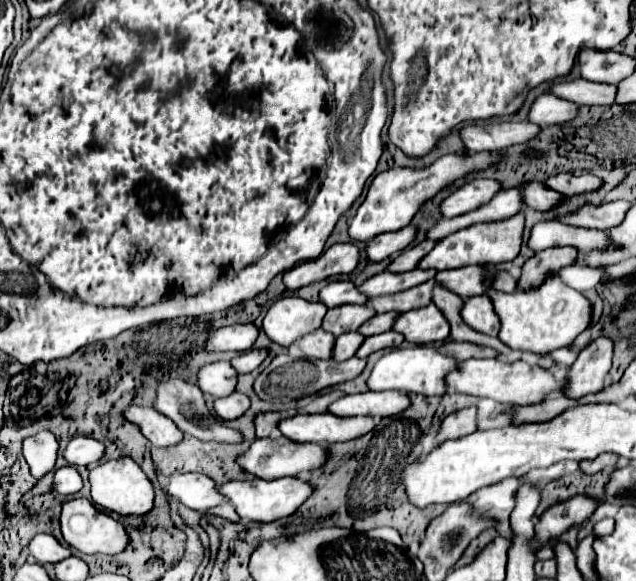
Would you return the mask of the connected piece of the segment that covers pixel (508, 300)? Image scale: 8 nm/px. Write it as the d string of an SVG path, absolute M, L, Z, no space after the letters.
M495 274L485 276L485 286L487 286L485 294L493 300L495 312L501 320L499 340L509 348L521 348L535 354L549 354L557 348L573 344L573 340L587 328L591 312L589 300L581 292L563 284L563 280L557 274L547 276L543 284L539 284L533 290L515 288L513 292L495 290L493 278Z

